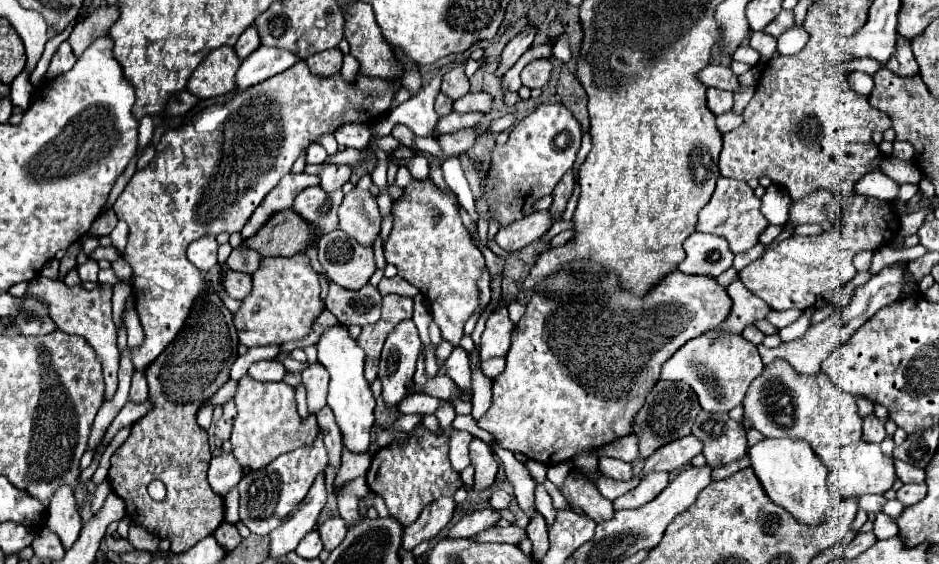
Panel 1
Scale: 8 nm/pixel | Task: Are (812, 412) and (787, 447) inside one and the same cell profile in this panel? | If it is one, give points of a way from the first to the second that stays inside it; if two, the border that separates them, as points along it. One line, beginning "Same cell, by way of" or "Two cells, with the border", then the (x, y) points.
Two cells, with the border (765, 437), (795, 438), (808, 442), (827, 468), (827, 487), (829, 491), (839, 494), (839, 497)

